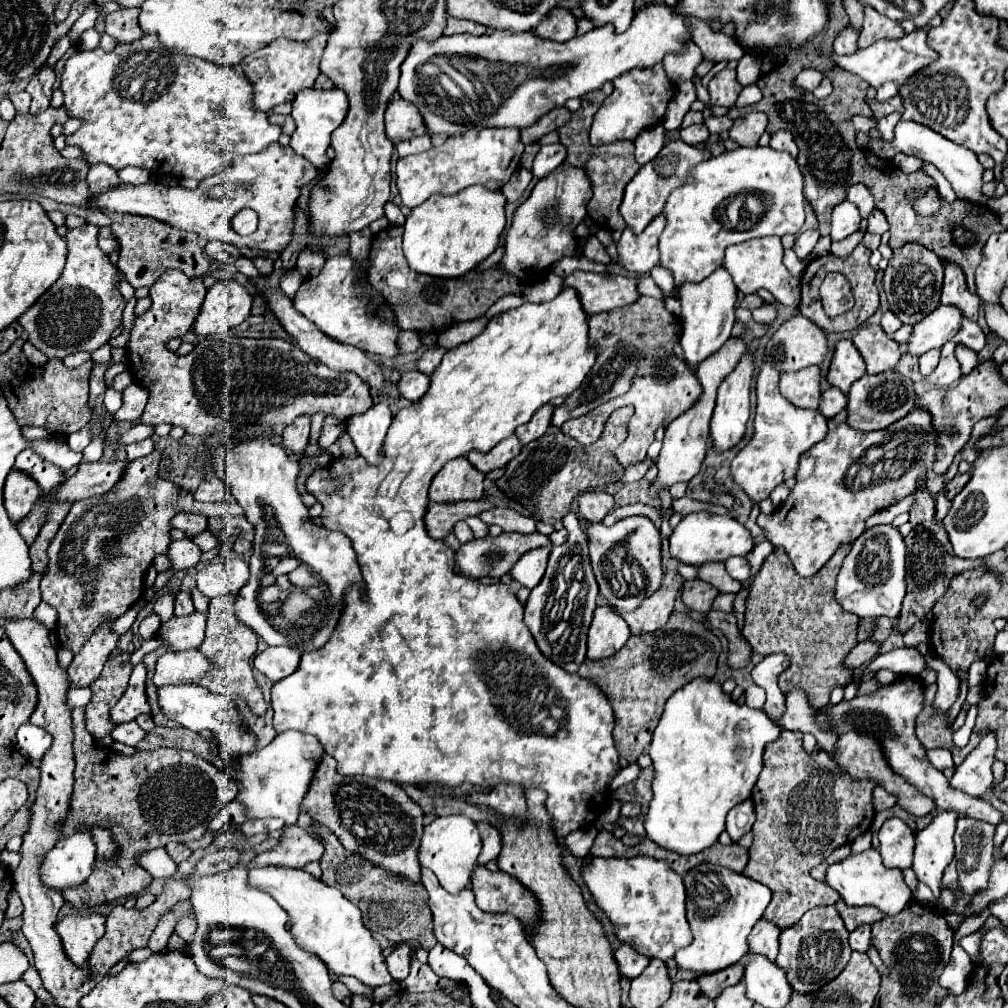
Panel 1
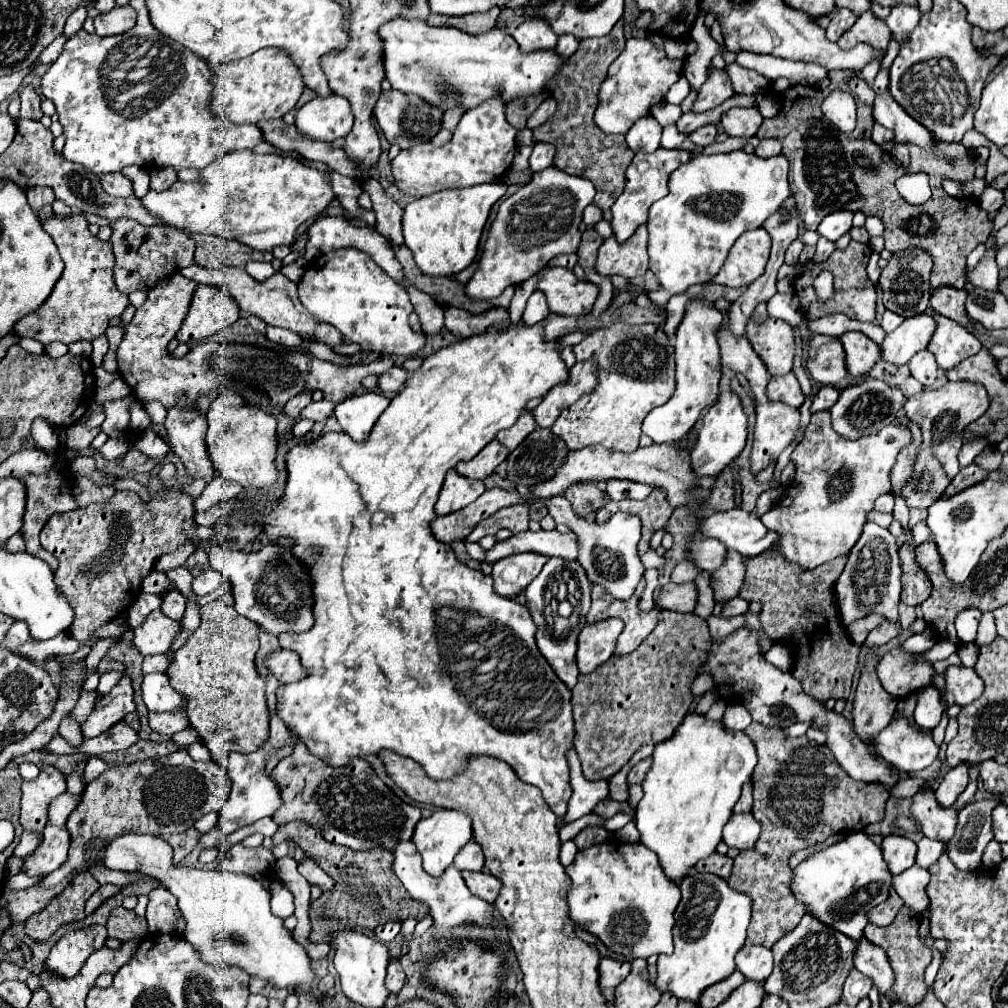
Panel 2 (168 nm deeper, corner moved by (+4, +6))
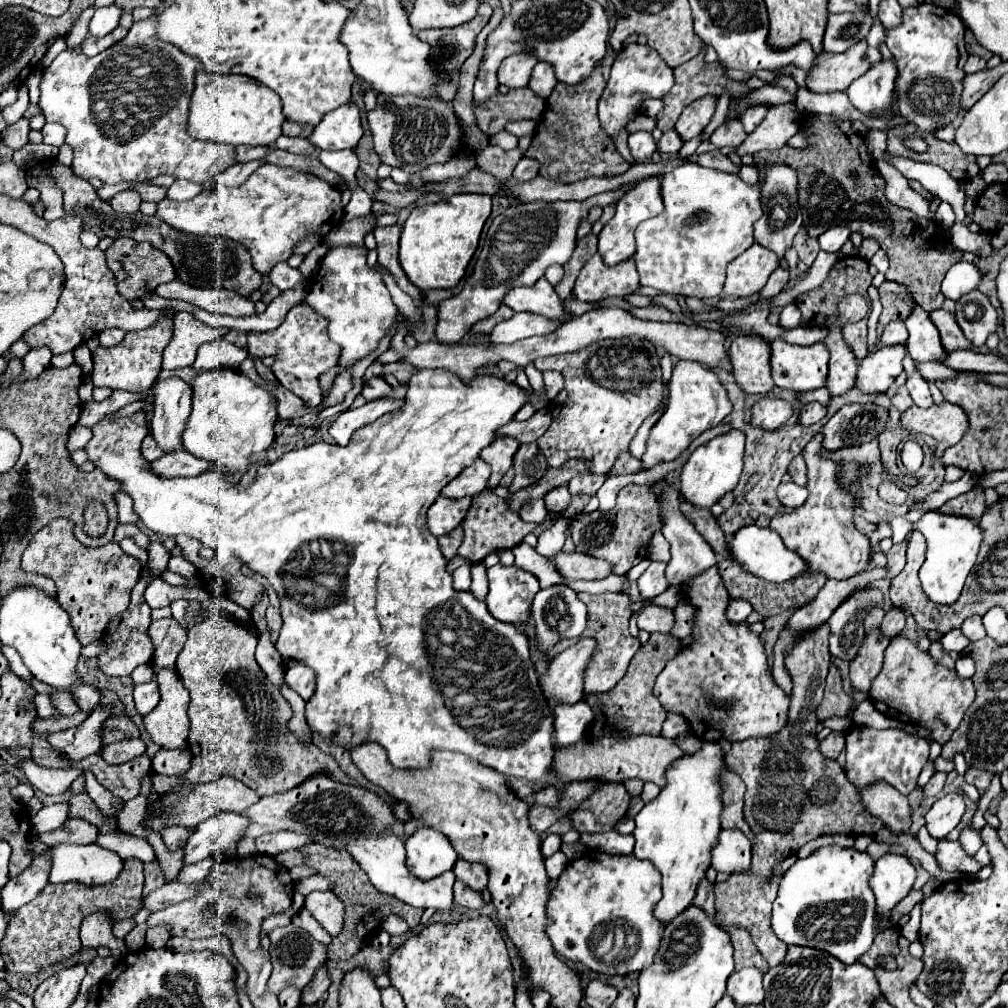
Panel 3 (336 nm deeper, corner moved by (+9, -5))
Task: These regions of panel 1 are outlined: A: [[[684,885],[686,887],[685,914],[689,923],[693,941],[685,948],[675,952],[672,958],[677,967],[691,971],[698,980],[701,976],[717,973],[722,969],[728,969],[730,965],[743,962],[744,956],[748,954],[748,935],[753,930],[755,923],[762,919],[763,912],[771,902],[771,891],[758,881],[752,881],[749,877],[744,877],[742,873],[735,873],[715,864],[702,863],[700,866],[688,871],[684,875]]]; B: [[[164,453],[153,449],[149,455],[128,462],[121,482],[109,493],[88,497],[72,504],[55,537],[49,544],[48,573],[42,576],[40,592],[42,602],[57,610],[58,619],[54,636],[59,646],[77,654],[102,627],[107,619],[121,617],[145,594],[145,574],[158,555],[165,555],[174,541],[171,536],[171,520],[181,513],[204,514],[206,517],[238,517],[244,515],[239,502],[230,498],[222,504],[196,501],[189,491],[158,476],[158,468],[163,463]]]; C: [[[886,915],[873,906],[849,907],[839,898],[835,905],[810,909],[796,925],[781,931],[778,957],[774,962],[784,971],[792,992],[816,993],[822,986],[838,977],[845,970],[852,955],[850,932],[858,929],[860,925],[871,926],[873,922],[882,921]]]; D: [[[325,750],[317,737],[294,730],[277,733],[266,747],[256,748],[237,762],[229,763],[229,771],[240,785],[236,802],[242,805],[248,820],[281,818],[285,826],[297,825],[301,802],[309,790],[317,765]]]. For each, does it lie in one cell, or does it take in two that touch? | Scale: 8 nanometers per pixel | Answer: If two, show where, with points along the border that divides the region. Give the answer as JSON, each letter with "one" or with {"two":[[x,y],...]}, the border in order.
{"A":"one","B":"one","C":{"two":[[835,905],[834,907],[844,927],[849,932]]},"D":"one"}

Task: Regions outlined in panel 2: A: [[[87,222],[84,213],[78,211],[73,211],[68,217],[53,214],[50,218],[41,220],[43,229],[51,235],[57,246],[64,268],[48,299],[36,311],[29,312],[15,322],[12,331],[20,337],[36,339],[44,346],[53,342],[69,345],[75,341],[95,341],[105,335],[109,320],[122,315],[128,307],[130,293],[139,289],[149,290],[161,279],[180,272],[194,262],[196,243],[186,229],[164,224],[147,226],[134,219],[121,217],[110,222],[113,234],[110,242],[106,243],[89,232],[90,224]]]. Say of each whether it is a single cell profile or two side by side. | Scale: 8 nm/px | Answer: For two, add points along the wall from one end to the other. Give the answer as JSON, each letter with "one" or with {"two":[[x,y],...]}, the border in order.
{"A":{"two":[[110,241],[115,260],[113,266],[114,284],[120,292],[127,296]]}}

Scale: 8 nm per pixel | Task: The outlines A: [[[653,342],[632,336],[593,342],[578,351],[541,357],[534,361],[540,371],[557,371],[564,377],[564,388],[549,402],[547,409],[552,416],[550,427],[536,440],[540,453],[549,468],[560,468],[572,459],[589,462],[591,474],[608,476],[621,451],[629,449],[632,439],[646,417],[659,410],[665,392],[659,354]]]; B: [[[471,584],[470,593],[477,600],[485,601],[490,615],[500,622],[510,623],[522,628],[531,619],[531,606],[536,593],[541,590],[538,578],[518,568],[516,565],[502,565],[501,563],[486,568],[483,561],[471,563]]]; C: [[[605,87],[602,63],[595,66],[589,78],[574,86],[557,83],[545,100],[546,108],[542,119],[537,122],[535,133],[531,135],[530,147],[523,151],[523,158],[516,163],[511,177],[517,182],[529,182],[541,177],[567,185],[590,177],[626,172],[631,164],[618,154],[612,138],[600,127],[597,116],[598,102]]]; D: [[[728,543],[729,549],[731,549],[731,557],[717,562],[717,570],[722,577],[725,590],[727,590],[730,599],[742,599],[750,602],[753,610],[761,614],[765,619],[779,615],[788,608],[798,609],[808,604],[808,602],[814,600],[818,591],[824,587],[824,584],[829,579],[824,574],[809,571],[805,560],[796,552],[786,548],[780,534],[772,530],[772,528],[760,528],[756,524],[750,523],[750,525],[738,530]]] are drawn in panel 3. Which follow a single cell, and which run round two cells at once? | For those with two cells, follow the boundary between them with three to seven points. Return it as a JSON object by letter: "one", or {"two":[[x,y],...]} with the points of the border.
{"A":"one","B":{"two":[[487,568],[488,590],[485,600]]},"C":{"two":[[523,156],[531,157],[537,162],[539,176]]},"D":{"two":[[731,557],[750,573],[772,582],[792,581],[801,573],[806,570],[808,571]]}}

